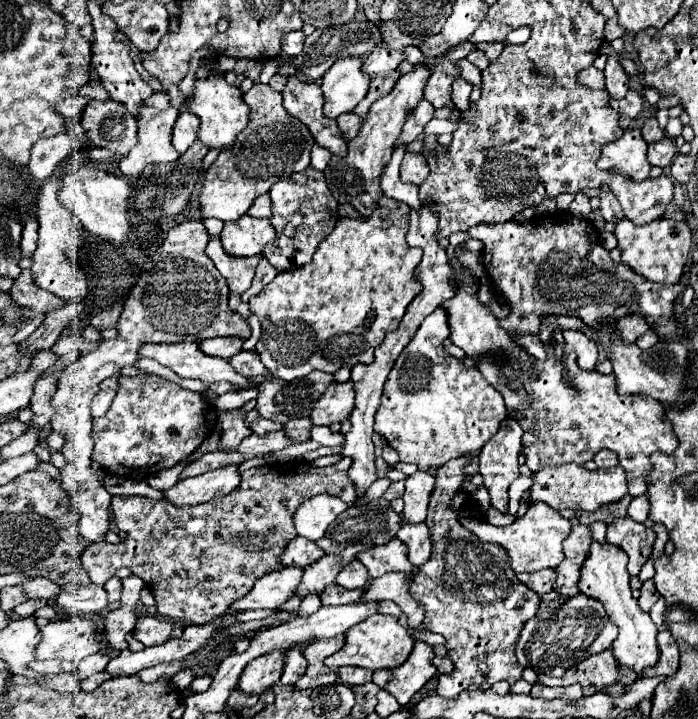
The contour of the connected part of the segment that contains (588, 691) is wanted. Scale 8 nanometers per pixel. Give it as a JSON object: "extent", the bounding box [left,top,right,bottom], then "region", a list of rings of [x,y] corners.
{"extent":[536,648,618,696],"region":[[[608,648],[596,656],[586,658],[584,662],[578,662],[562,678],[538,676],[536,682],[544,686],[570,686],[578,682],[584,690],[584,696],[592,696],[604,690],[608,684],[614,684],[616,680],[618,680],[618,664],[616,658],[612,656],[612,650]]]}

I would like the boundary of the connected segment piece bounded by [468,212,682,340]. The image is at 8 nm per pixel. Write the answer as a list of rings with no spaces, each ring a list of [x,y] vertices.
[[[556,212],[522,224],[514,220],[504,224],[480,224],[470,228],[468,234],[484,242],[482,260],[486,272],[496,292],[512,304],[510,316],[500,320],[506,332],[538,334],[540,322],[548,314],[576,316],[592,326],[600,316],[620,320],[626,314],[640,312],[650,324],[656,324],[664,340],[680,340],[672,310],[682,288],[678,284],[664,286],[644,280],[644,276],[638,276],[626,264],[612,262],[590,220]]]

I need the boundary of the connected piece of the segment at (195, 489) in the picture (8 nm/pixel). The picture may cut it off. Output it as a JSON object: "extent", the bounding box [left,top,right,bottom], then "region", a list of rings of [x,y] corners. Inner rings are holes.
{"extent":[164,464,240,506],"region":[[[228,464],[224,468],[180,480],[164,494],[176,506],[196,506],[206,500],[212,500],[214,496],[224,496],[236,486],[240,486],[238,464]]]}

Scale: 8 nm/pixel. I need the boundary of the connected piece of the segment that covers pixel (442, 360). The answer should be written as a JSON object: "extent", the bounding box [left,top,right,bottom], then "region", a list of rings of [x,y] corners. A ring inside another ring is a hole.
{"extent":[374,308,508,494],"region":[[[436,308],[394,362],[384,384],[382,404],[376,412],[374,432],[386,438],[398,452],[400,462],[416,464],[422,472],[458,456],[476,456],[476,464],[464,466],[466,482],[458,488],[458,494],[464,494],[466,484],[478,474],[480,448],[498,432],[500,422],[508,414],[500,392],[496,392],[476,368],[466,368],[464,362],[442,348],[442,340],[448,338],[446,318],[444,310]]]}

